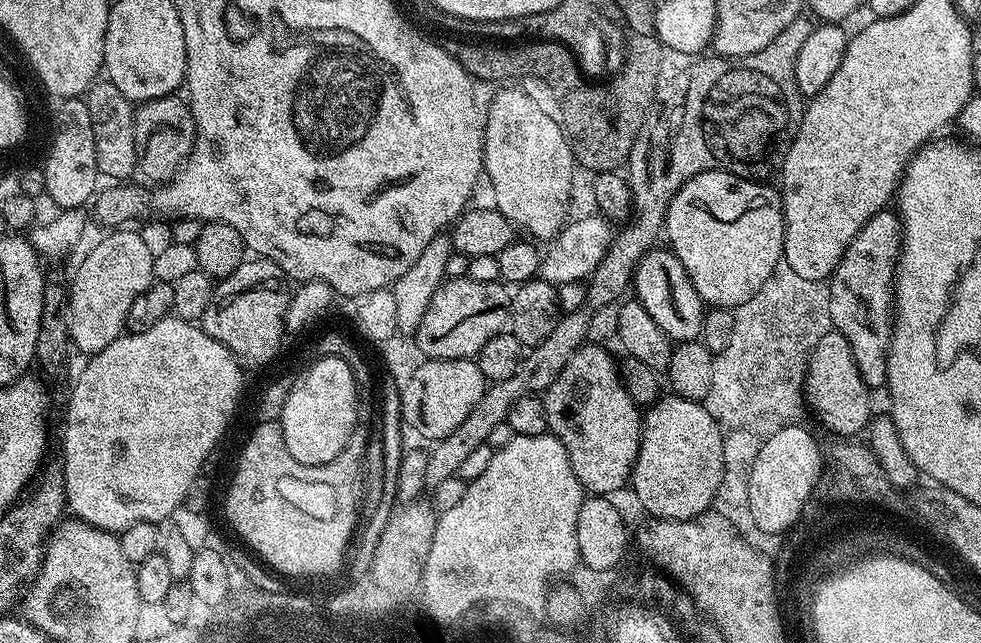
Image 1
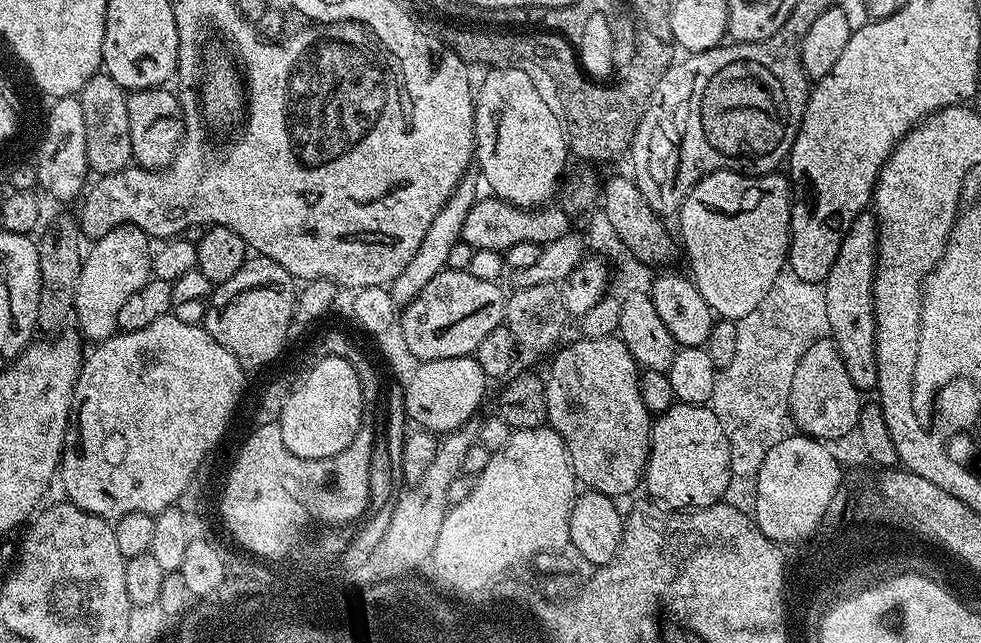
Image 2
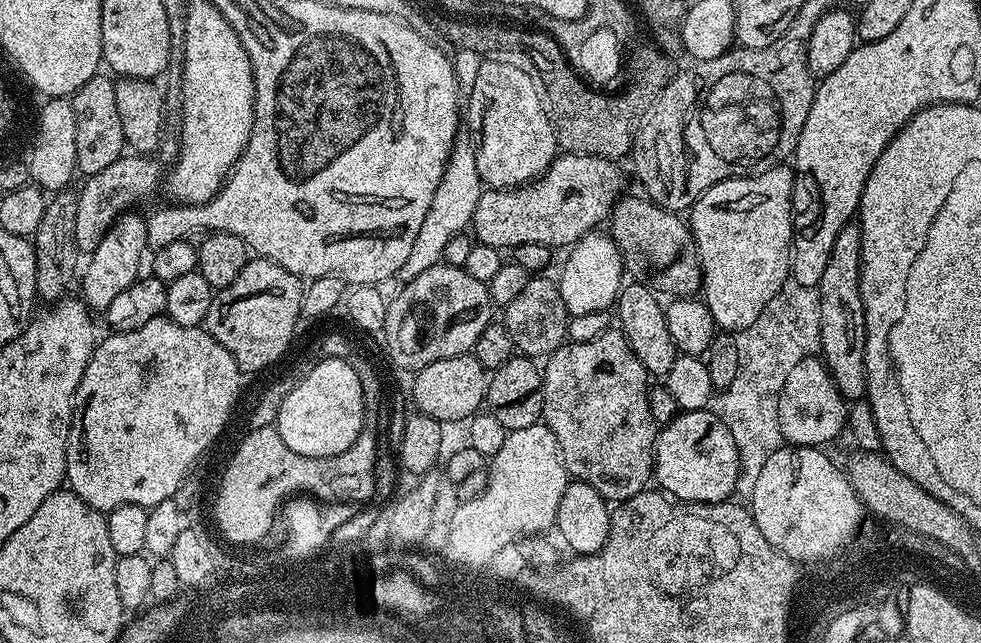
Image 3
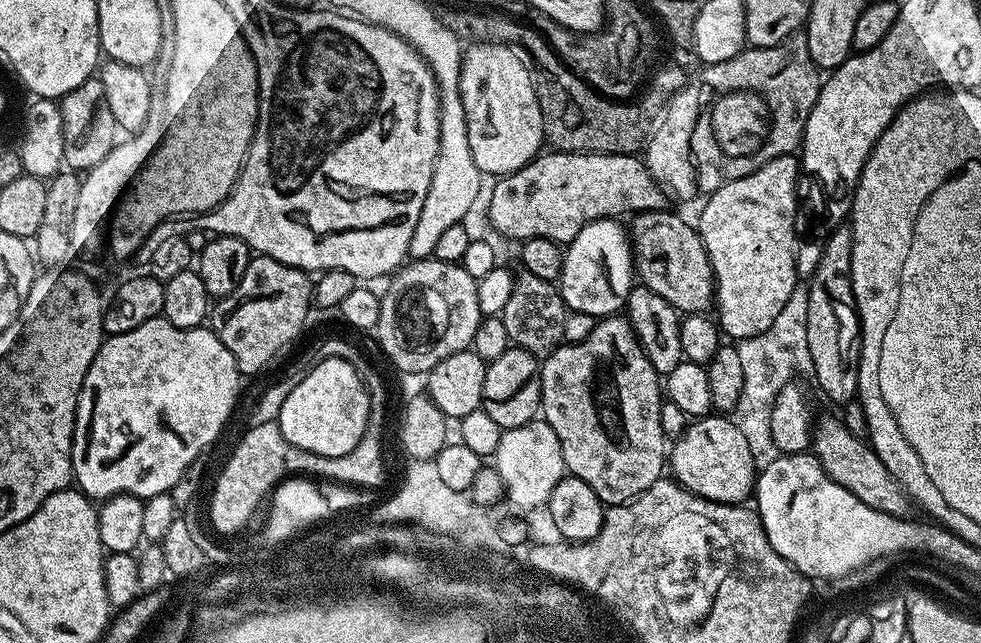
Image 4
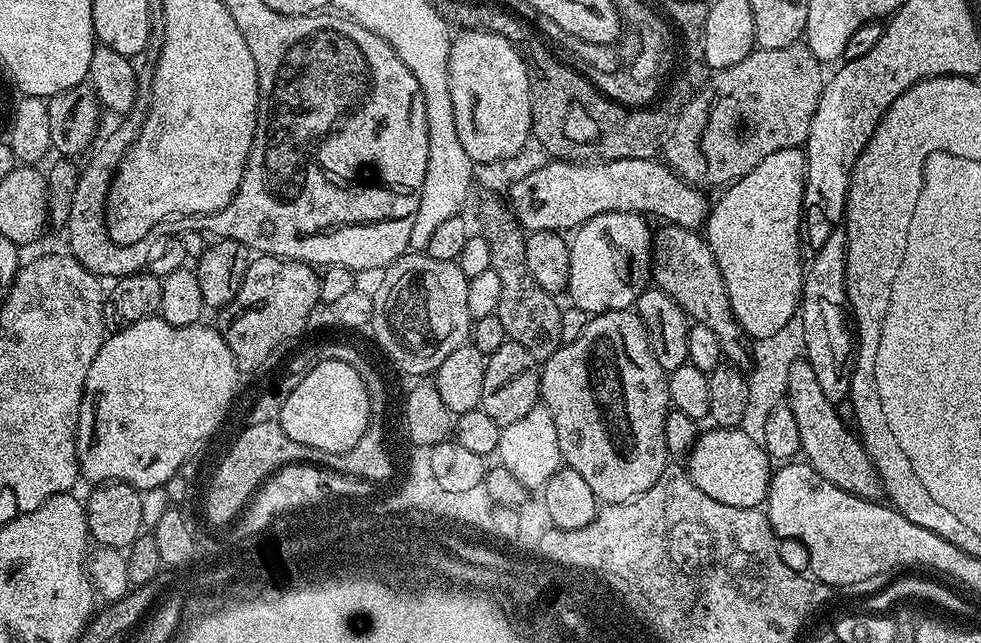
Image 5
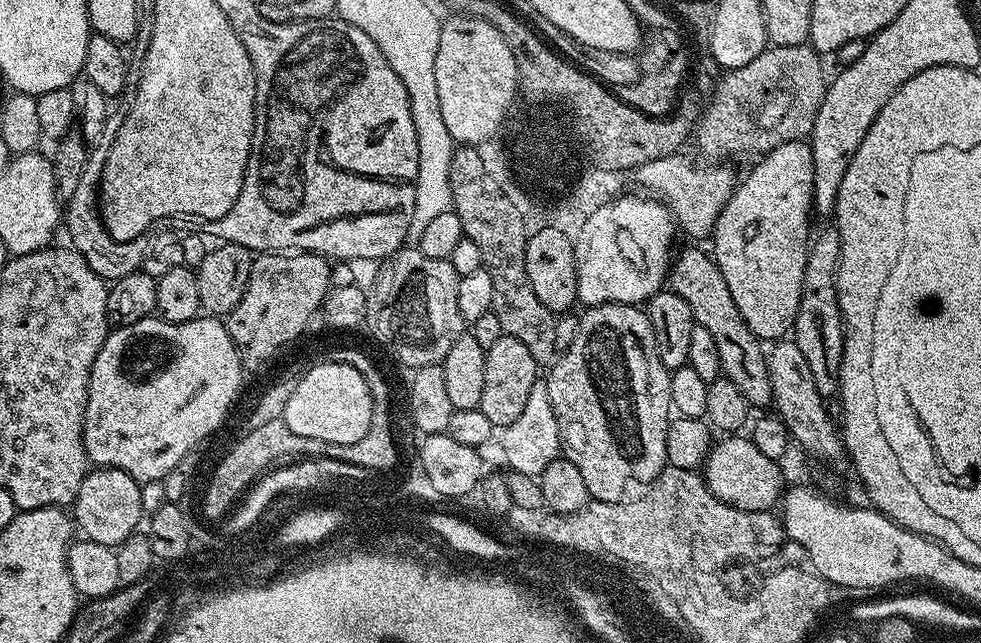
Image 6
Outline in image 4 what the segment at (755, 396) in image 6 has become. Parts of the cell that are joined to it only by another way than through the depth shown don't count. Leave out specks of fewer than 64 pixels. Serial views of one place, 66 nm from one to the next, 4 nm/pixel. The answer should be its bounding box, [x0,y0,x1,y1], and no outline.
[629,209,716,315]

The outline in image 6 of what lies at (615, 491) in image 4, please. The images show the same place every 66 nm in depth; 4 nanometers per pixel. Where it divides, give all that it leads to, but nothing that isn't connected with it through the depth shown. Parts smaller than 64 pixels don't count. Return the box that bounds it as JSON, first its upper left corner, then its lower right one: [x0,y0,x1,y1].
[547,304,674,504]

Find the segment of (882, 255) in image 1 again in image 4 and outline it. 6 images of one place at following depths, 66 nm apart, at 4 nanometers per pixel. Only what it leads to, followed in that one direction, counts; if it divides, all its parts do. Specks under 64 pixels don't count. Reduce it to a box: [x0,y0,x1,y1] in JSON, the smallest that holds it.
[806,227,860,406]

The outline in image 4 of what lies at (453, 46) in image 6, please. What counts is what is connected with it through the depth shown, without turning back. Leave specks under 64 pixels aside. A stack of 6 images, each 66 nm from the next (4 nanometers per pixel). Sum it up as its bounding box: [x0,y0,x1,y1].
[460,42,546,177]

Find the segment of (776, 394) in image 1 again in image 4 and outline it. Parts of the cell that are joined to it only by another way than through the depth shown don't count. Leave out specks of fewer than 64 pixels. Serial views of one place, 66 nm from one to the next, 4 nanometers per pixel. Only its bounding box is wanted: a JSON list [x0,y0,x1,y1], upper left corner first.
[731,290,810,466]

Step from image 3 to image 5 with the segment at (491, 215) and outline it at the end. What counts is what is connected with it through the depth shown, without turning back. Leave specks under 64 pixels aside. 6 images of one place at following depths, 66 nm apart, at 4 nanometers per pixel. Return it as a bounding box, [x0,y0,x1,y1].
[510,158,710,233]

